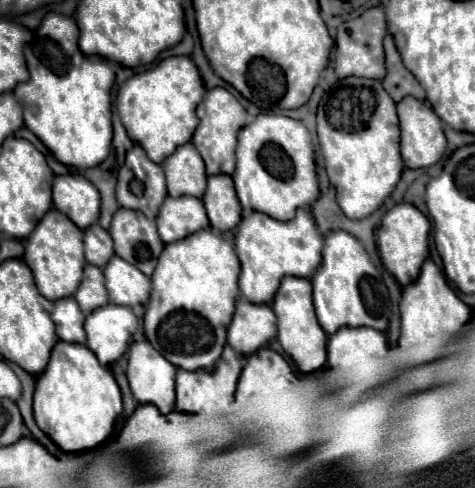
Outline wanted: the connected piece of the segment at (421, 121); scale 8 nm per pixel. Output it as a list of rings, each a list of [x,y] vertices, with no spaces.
[[[404,97],[398,105],[398,117],[400,117],[400,153],[402,161],[408,169],[420,169],[420,167],[430,167],[440,161],[440,157],[446,151],[446,137],[442,131],[440,117],[426,107],[422,101],[414,97]]]

